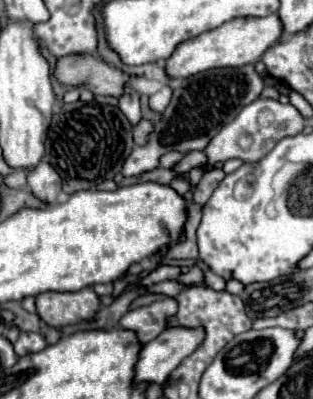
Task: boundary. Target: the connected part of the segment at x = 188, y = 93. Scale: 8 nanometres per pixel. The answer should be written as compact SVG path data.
M245 65L239 71L241 73L221 73L221 69L209 69L205 73L177 81L173 85L171 103L167 105L161 123L155 125L149 143L131 151L131 155L123 163L121 173L125 177L133 177L145 171L153 171L159 167L159 159L169 151L185 153L193 149L205 149L207 143L263 91L263 79L255 73L253 65Z

